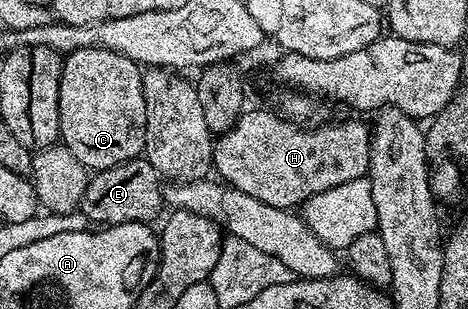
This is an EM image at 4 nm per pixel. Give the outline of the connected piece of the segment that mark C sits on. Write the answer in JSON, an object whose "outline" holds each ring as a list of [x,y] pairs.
{"outline":[[[83,48],[67,53],[63,57],[62,78],[58,86],[58,114],[60,115],[60,140],[82,162],[84,167],[89,170],[99,170],[102,168],[113,168],[127,160],[135,160],[143,153],[144,143],[146,142],[146,98],[142,98],[142,68],[130,58],[118,54],[114,50],[105,48]]]}

